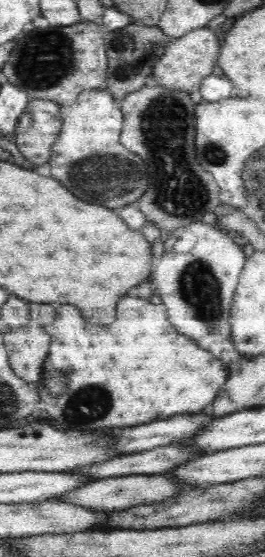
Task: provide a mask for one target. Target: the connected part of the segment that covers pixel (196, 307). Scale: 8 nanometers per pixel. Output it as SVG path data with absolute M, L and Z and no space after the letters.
M193 222L172 230L164 243L165 251L154 262L152 286L168 308L172 326L194 340L202 340L210 332L231 338L230 308L246 257L241 241L228 229Z

